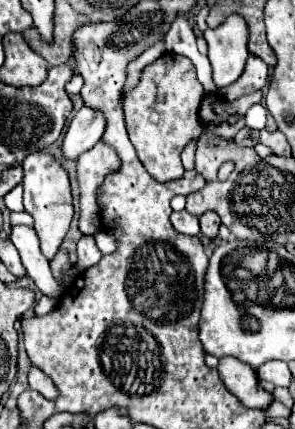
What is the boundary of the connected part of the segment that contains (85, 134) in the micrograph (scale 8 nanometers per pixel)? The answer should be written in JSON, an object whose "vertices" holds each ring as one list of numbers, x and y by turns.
{"vertices":[[84,105,68,127,68,133,66,133,64,145,62,145,62,159,78,161,78,157,86,149,92,149,100,141,100,137,104,133,104,125,106,125,106,121,104,121,102,113,88,109]]}

